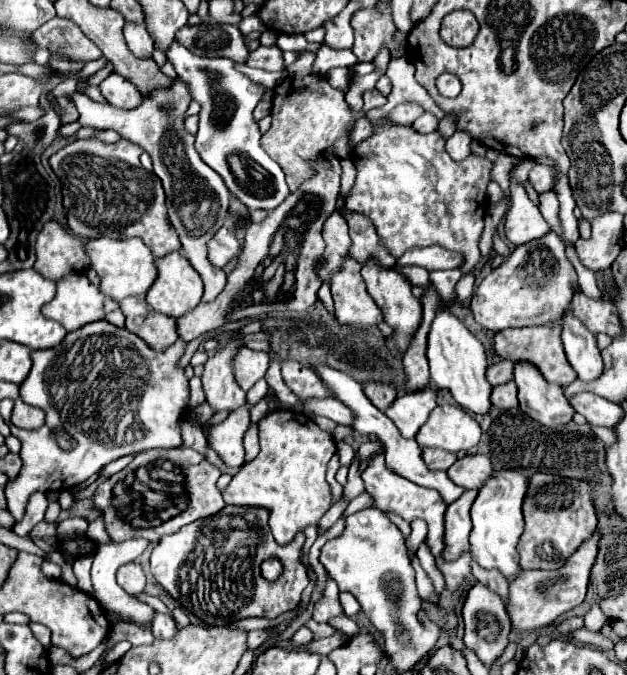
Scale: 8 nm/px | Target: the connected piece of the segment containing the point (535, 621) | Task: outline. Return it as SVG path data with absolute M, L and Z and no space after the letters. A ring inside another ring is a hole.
M598 528L594 532L594 536L590 540L586 540L586 544L582 544L582 548L578 548L578 552L574 552L574 556L570 556L570 560L566 560L566 564L554 572L524 570L524 572L520 572L520 576L516 576L510 582L508 614L512 620L512 628L516 632L526 632L526 630L532 630L538 626L548 626L558 616L566 614L568 610L572 610L584 602L586 588L590 582L590 570L598 556L600 538L602 538L602 530Z

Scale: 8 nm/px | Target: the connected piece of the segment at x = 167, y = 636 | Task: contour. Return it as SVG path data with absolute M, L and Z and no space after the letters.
M156 614L152 620L152 634L154 638L164 638L164 640L172 640L176 636L178 628L174 624L174 620L168 614Z

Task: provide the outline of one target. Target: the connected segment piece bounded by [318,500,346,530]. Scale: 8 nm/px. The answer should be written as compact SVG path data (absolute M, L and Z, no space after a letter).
M338 500L324 516L322 516L322 522L318 522L318 528L322 528L322 530L328 530L340 516L342 516L342 512L344 512L344 508L346 508L346 504L342 502L342 500Z

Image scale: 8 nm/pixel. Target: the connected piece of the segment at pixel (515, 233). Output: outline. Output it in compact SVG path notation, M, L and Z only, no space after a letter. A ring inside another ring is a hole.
M518 180L510 182L510 192L512 192L512 206L506 214L506 238L514 244L526 244L530 240L538 240L552 232L550 224L544 220L540 214L538 206L530 202L530 198L524 192L524 186Z

